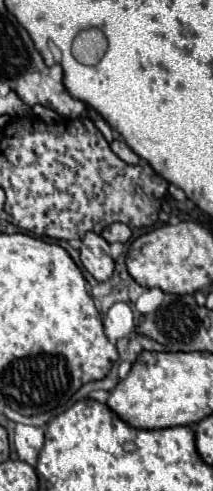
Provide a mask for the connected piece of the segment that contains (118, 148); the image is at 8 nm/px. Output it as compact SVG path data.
M113 141L113 143L111 143L111 149L113 149L123 161L127 161L127 163L131 163L131 165L141 163L141 159L139 159L127 145L123 145L123 143L119 143L119 141Z

